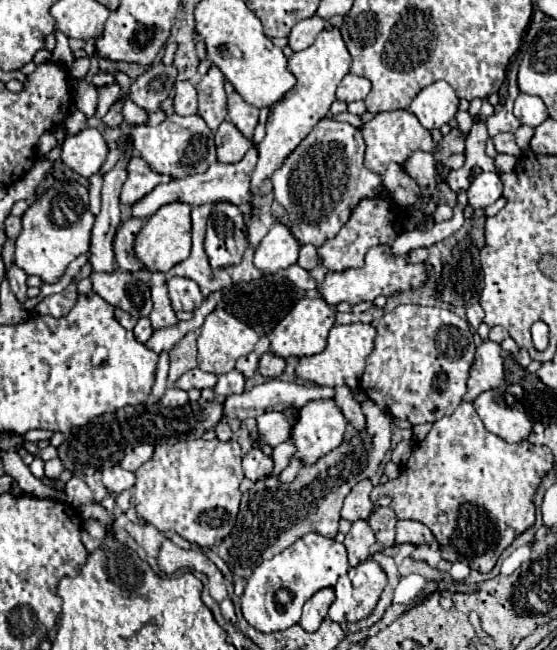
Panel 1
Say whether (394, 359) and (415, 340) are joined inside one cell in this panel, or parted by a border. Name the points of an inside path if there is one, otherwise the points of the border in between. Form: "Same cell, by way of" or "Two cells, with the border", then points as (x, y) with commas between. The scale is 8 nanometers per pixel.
Same cell, by way of (398, 367)

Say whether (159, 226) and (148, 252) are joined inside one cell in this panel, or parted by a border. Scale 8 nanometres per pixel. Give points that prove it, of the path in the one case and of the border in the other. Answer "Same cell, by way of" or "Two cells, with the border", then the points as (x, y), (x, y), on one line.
Same cell, by way of (152, 240)

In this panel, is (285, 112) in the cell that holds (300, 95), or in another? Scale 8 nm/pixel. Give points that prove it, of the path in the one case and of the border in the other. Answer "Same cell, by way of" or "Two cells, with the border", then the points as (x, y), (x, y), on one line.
Same cell, by way of (291, 103)

